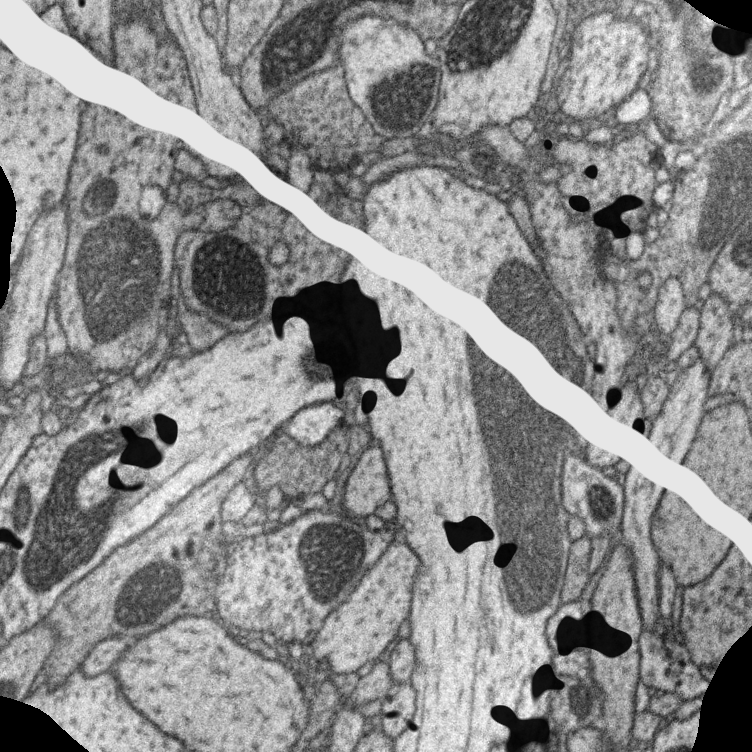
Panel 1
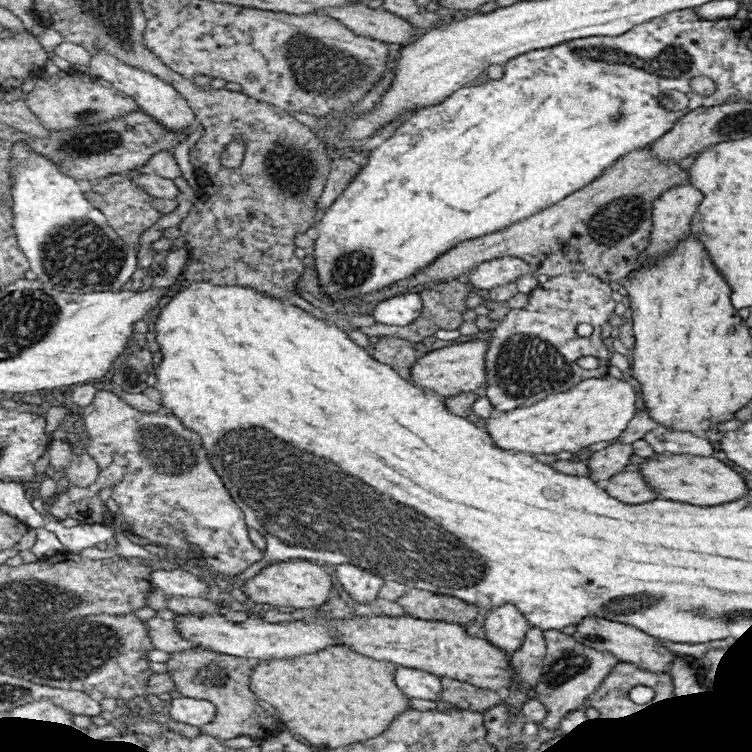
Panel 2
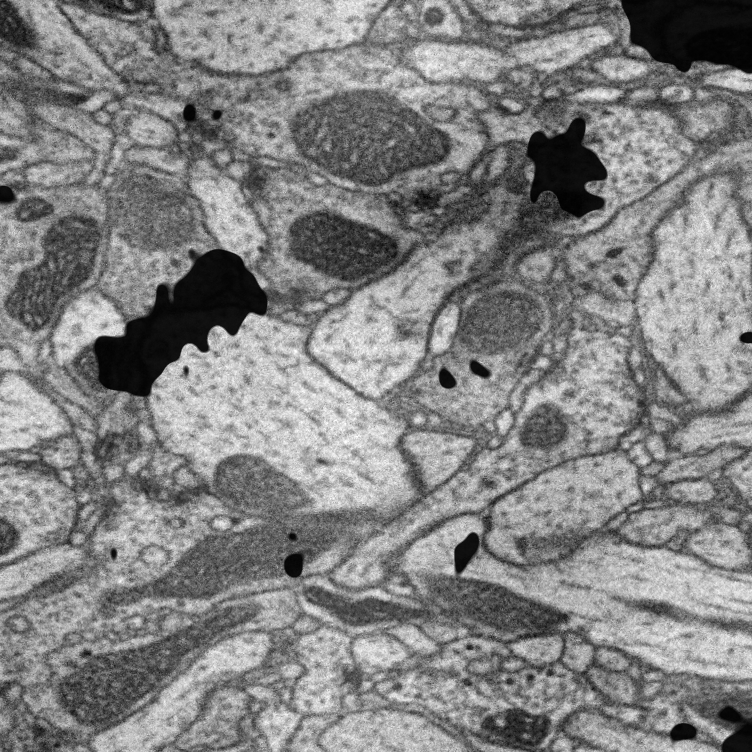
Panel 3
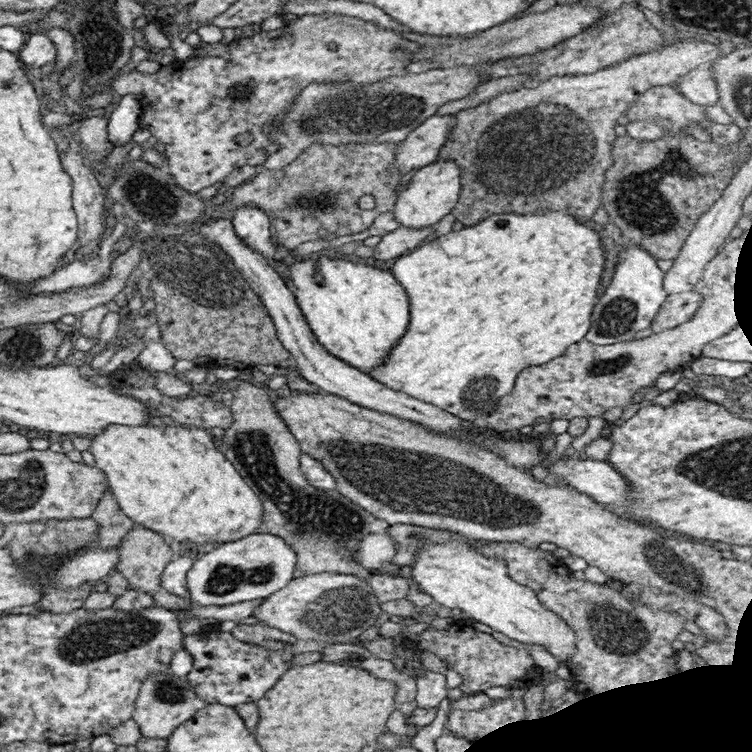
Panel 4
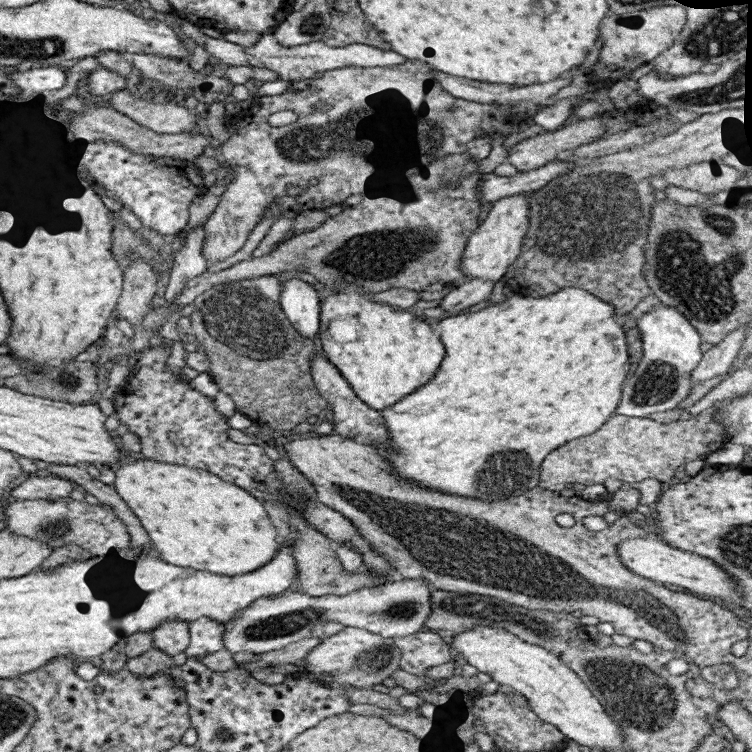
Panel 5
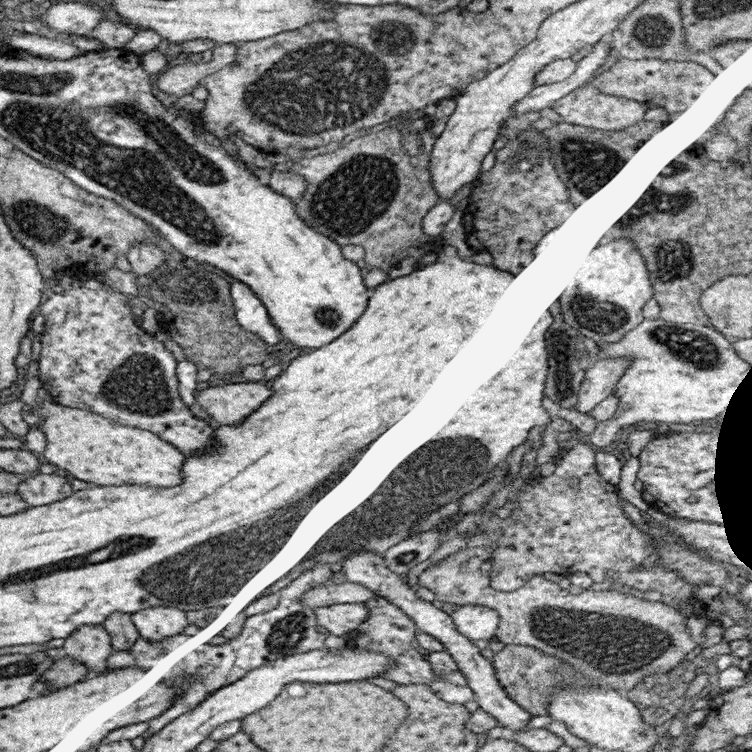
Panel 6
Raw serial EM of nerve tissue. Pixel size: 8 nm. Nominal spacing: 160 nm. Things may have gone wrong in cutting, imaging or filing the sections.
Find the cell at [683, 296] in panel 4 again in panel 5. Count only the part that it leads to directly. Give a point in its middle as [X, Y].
[738, 382]

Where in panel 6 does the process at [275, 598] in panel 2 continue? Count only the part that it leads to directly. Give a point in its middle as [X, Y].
[337, 619]

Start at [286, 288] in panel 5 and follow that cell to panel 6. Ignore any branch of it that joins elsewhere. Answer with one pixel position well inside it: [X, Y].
[248, 313]

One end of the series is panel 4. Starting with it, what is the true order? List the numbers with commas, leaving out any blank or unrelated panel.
4, 5, 3, 6, 1, 2

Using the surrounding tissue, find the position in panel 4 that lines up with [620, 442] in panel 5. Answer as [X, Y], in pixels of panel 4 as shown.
[588, 369]

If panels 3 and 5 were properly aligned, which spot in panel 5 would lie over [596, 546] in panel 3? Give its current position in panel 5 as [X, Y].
[155, 546]

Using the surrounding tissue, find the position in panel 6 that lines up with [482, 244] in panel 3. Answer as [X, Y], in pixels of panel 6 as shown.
[197, 206]

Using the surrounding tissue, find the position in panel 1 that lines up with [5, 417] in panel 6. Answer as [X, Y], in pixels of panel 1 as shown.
[313, 695]

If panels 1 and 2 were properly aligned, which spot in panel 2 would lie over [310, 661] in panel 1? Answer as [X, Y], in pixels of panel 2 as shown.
[628, 389]

